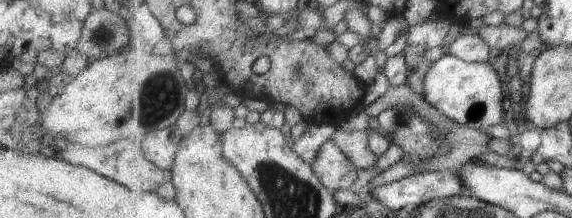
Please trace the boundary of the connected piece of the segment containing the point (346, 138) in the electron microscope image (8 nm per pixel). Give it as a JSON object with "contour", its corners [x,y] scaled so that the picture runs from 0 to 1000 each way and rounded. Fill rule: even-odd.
{"contour":[[[589,583],[584,642],[598,697],[624,761],[626,775],[650,775],[657,757],[661,711],[647,679],[647,592],[608,606]]]}

